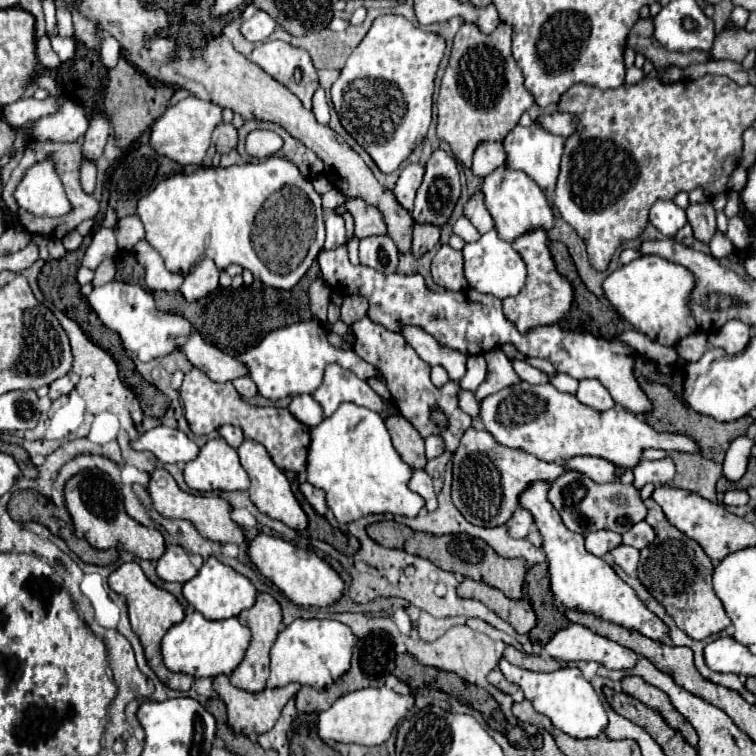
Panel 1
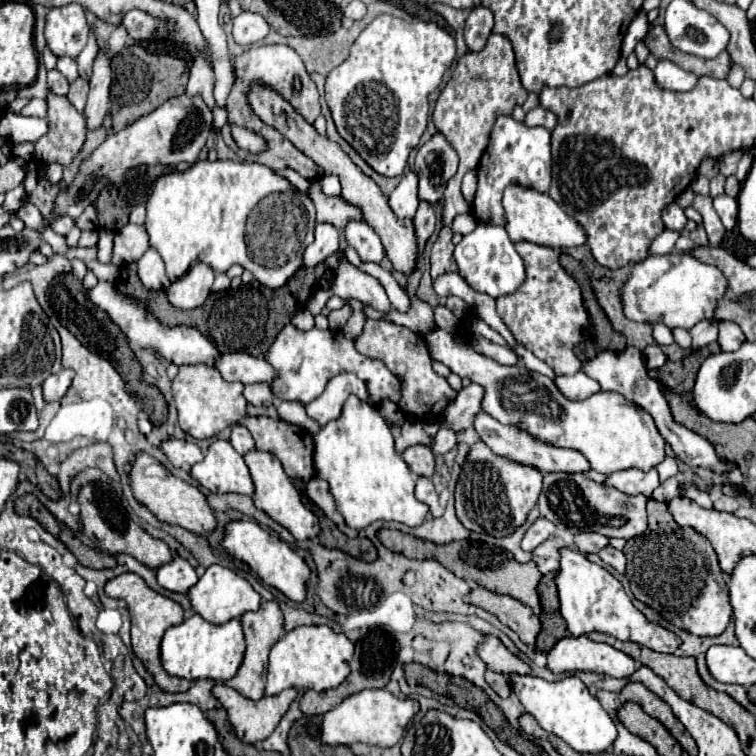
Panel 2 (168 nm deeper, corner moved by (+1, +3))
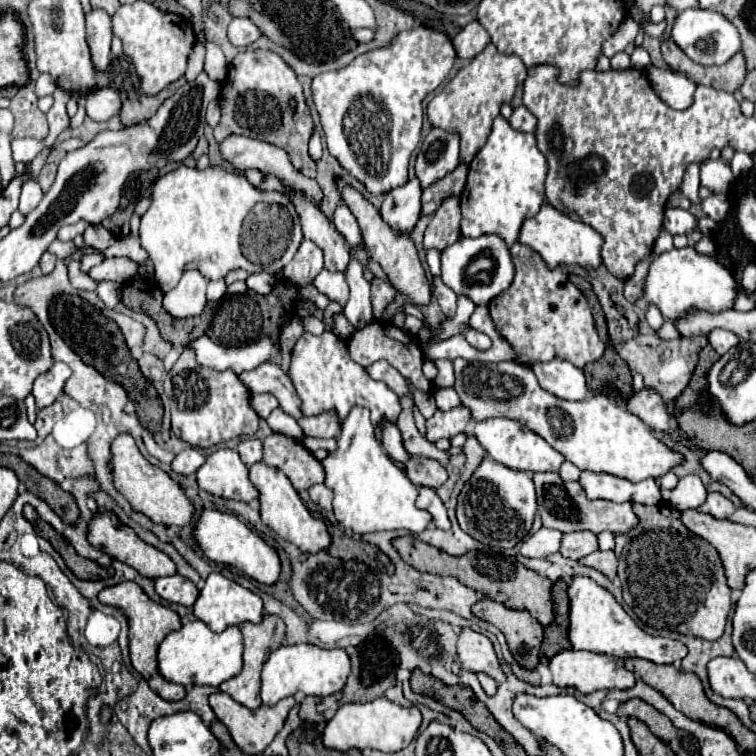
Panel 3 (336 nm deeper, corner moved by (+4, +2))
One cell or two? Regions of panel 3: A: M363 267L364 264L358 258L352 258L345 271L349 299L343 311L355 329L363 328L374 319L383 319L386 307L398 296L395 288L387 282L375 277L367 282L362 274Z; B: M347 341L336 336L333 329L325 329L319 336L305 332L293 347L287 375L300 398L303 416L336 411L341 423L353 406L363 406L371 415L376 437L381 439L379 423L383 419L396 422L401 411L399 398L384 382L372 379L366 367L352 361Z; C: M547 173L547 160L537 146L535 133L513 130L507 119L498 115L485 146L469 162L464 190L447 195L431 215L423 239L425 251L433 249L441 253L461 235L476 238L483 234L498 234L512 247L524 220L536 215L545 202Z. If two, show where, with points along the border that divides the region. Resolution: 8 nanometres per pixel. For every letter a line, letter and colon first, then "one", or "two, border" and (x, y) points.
A: two, border (371, 282), (370, 295), (373, 316), (375, 318)
B: one
C: two, border (459, 194), (459, 232), (461, 234)

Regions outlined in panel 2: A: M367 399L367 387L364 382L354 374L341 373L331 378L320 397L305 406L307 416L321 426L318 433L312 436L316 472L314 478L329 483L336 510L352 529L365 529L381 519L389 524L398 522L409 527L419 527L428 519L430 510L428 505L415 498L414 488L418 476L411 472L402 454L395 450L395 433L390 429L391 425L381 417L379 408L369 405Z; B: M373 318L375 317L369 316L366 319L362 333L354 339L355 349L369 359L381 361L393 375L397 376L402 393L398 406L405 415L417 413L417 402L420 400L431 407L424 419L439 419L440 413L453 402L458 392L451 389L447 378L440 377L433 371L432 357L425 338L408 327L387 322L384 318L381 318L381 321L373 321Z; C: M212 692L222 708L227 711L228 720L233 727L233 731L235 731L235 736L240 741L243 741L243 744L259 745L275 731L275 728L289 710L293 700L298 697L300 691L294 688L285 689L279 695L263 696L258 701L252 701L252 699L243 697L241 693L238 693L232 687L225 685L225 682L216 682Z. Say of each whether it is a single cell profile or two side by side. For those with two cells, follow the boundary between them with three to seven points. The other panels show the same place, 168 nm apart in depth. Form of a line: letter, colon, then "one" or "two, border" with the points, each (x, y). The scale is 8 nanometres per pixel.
A: two, border (366, 402), (353, 393), (342, 405), (339, 415), (321, 427)
B: one
C: one

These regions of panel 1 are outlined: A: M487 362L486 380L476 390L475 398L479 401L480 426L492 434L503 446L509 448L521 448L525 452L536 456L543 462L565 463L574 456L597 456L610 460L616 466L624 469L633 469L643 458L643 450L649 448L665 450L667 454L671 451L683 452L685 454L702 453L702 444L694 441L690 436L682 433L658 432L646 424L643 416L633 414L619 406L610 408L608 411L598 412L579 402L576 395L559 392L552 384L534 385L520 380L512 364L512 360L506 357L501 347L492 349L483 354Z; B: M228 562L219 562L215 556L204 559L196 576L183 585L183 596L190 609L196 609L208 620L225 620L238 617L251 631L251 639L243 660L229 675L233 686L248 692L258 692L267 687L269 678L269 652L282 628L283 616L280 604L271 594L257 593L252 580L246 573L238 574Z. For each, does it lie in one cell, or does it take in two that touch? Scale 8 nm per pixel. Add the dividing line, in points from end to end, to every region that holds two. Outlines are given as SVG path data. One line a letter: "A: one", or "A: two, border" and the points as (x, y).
A: two, border (521, 381), (495, 391), (490, 395), (485, 395), (479, 401)
B: two, border (257, 593), (251, 606), (245, 608), (238, 616)

